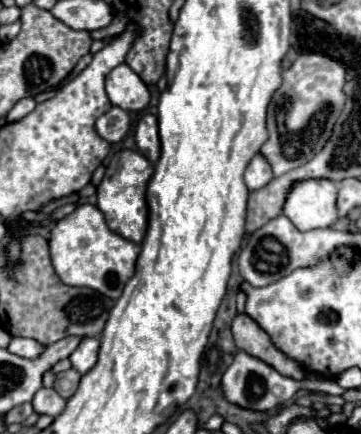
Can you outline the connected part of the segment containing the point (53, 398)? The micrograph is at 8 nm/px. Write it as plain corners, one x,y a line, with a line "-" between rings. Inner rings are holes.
41,387
31,403
39,415
51,415
51,417
57,417
65,407
65,399
61,399
53,389
47,387

